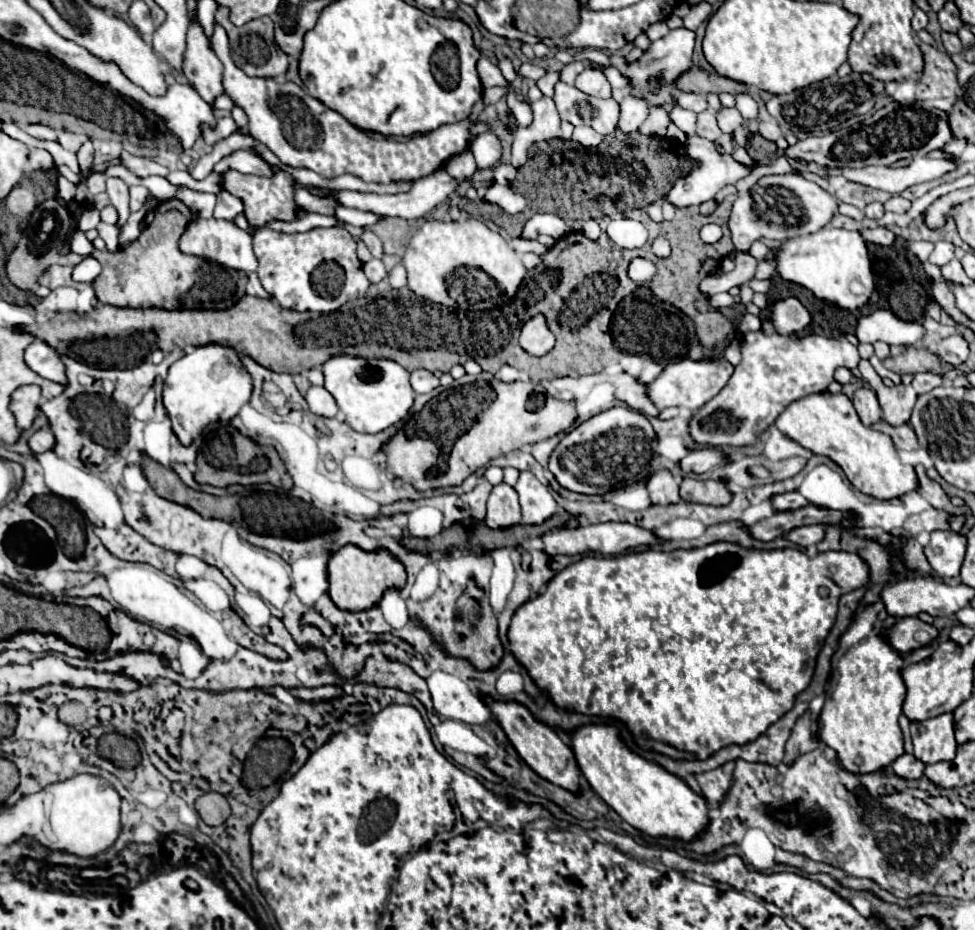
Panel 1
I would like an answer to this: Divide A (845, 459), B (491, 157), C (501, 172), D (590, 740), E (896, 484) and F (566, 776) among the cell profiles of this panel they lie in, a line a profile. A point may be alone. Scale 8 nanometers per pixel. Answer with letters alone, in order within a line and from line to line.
A E
B
C
D
F

